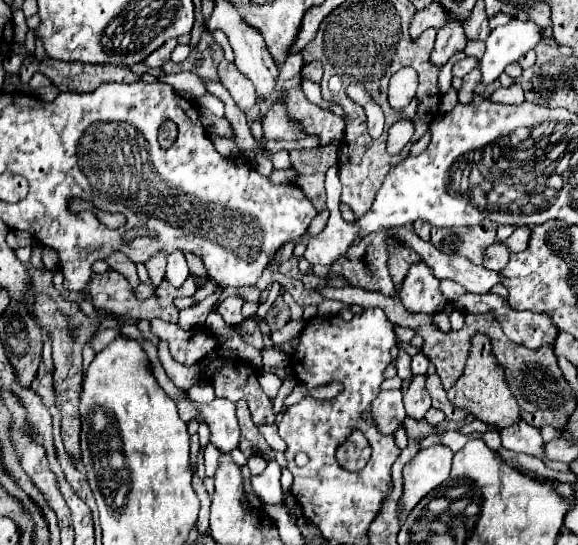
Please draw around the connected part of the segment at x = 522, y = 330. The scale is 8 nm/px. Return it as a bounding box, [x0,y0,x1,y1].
[451,294,557,350]

